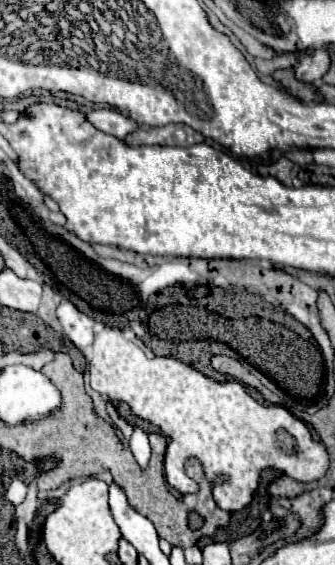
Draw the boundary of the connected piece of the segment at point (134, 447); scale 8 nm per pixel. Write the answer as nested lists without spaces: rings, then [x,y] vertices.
[[[135,427],[133,437],[131,437],[131,443],[129,443],[129,449],[131,449],[131,453],[135,455],[135,459],[137,459],[137,463],[141,465],[141,469],[147,469],[149,459],[151,459],[151,445],[149,445],[147,433],[145,433],[143,429]]]

